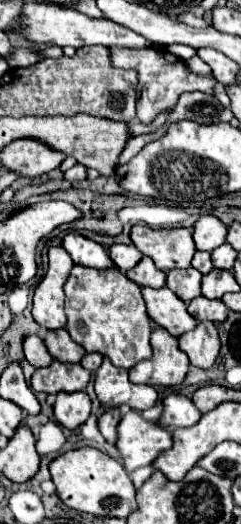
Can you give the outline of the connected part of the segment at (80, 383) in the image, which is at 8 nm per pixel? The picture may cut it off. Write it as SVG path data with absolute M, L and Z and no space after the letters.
M54 360L48 368L38 368L32 374L32 390L44 394L78 392L84 390L90 380L90 372L80 364L62 364Z

